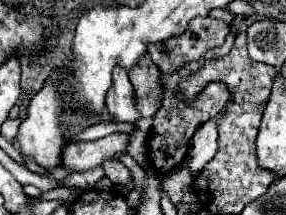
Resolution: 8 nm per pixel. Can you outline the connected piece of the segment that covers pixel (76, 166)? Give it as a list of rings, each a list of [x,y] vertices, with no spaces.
[[[109,134],[93,142],[73,142],[61,152],[61,166],[71,172],[85,172],[99,166],[115,152],[125,152],[127,134]]]

